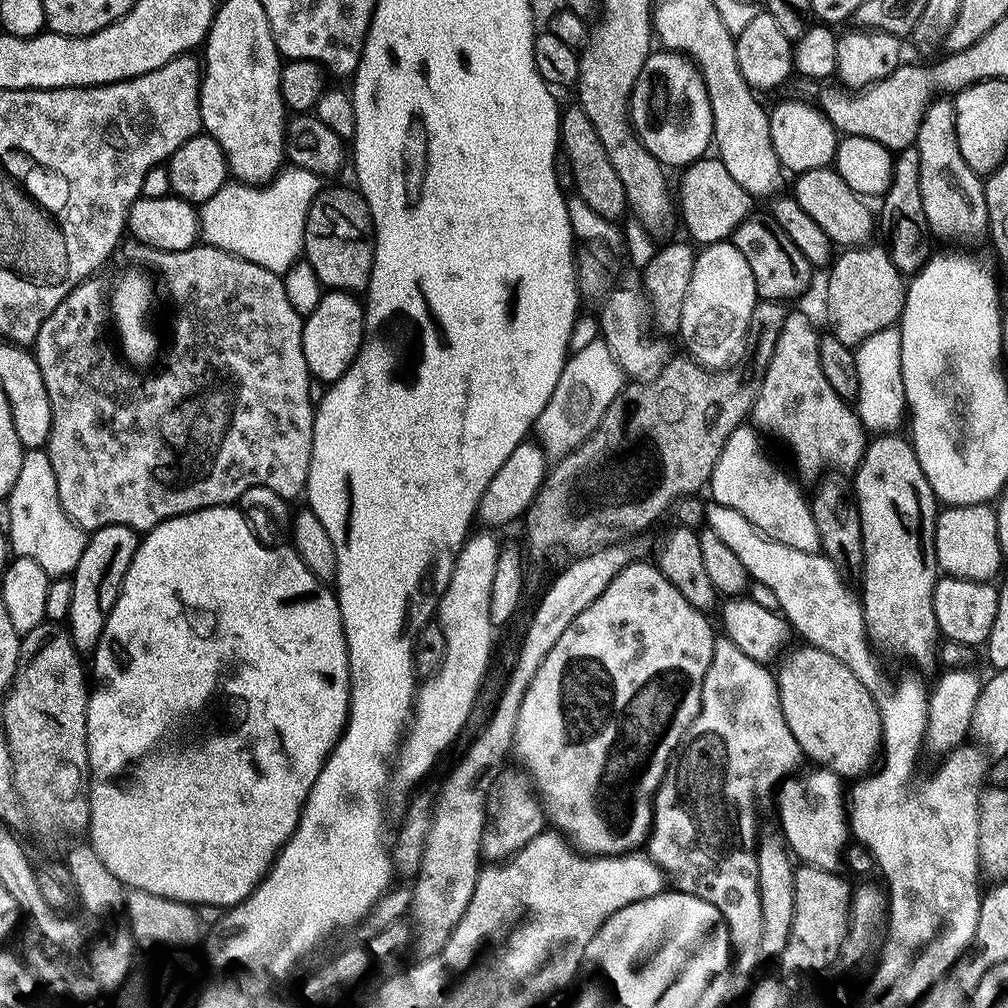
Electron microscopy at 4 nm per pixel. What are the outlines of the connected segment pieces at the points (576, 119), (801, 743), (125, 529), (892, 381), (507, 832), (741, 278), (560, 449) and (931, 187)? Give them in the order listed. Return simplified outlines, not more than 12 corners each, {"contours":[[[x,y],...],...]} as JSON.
{"contours":[[[578,106],[564,108],[560,144],[575,195],[616,218],[626,201],[618,174]],[[821,648],[774,668],[801,753],[841,778],[882,752],[870,689]],[[121,524],[85,539],[66,627],[95,653],[141,537]],[[870,334],[854,350],[854,407],[872,434],[906,420],[900,341]],[[505,770],[488,799],[483,859],[503,862],[546,828],[531,776]],[[728,240],[696,252],[683,351],[709,370],[743,357],[754,274]],[[603,339],[571,353],[543,421],[547,451],[578,447],[625,383]],[[951,103],[918,126],[918,190],[927,231],[988,231],[981,173],[958,150]]]}

